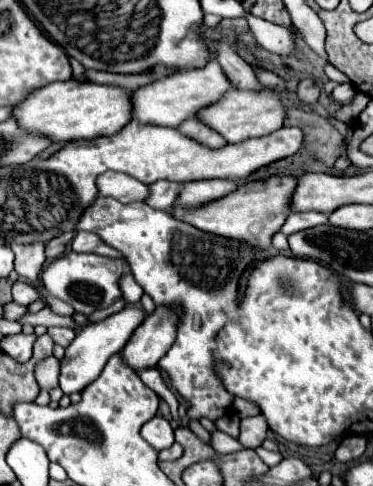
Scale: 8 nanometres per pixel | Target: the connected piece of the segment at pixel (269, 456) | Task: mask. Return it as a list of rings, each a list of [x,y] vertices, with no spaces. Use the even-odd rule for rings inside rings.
[[[262,446],[255,449],[255,451],[261,460],[263,460],[263,462],[269,467],[277,465],[283,459],[282,455],[279,452],[269,451]]]

